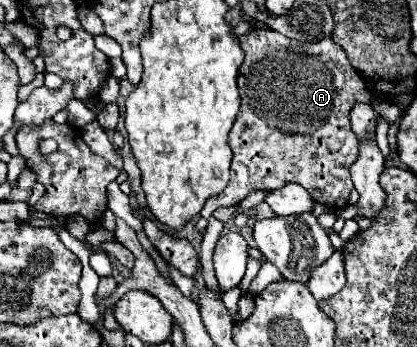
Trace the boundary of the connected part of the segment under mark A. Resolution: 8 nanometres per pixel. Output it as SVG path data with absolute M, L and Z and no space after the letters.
M252 29L248 35L240 37L240 45L244 49L244 63L240 65L238 73L238 89L240 89L240 111L230 131L230 147L232 147L232 167L230 167L230 183L224 187L222 193L208 198L200 215L208 220L208 227L202 239L202 277L206 281L206 287L212 295L220 297L218 281L212 267L212 251L214 241L222 235L224 223L214 219L213 213L220 207L232 207L246 199L252 191L274 191L284 187L288 181L296 181L302 187L308 189L314 201L332 207L342 209L348 205L350 191L354 189L350 179L350 165L358 157L358 139L354 131L350 129L350 109L358 101L368 103L370 91L366 89L366 83L360 79L356 69L348 63L348 57L344 55L344 49L332 39L322 39L318 43L302 43L296 39L288 39L272 29Z

